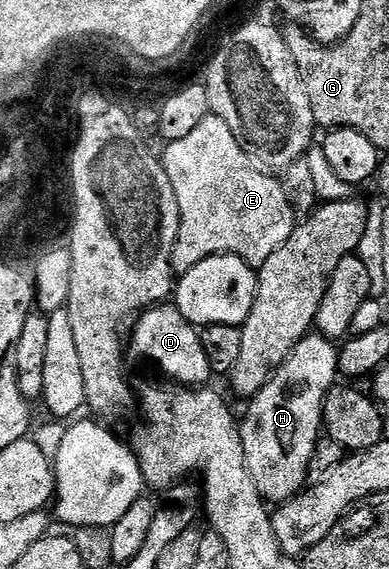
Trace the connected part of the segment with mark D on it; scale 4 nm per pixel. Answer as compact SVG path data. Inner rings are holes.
M160 303L143 310L134 322L129 333L129 349L139 357L148 357L161 372L164 378L176 385L203 387L212 380L209 358L205 356L205 347L201 347L199 329L181 315L174 304Z

